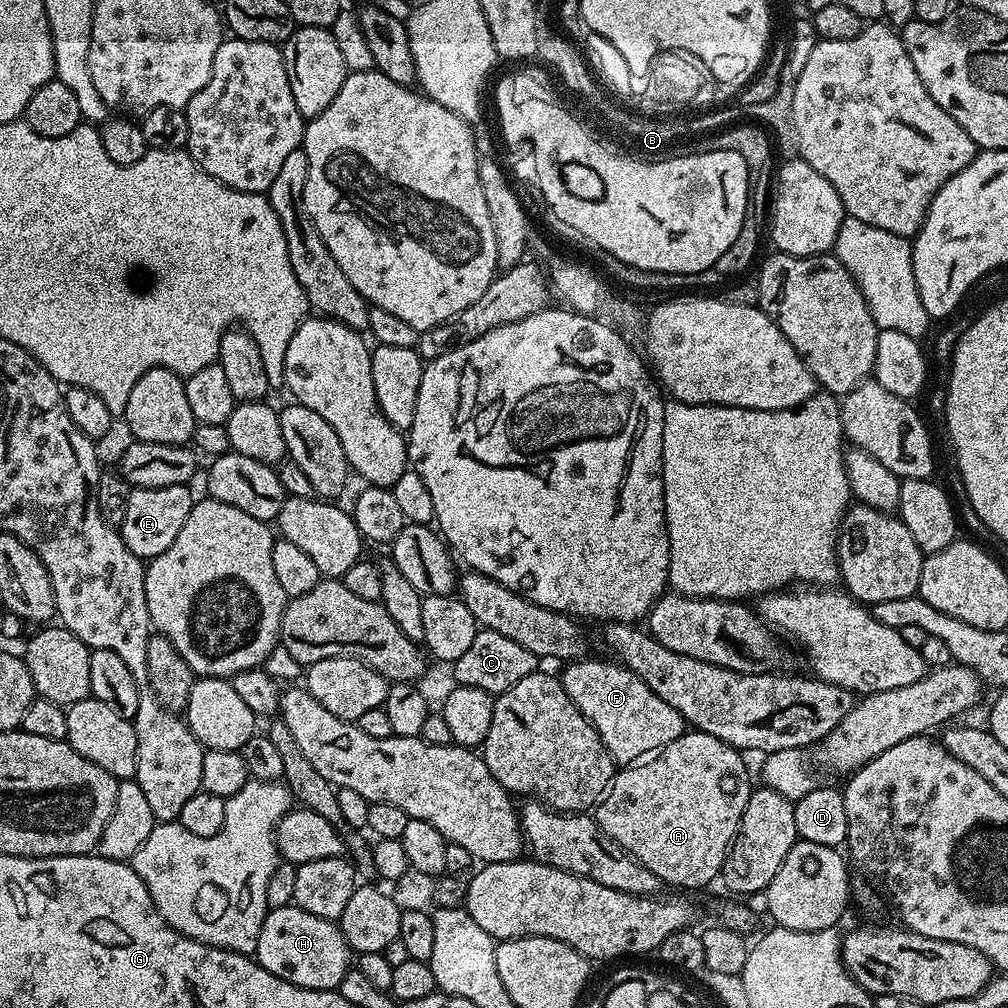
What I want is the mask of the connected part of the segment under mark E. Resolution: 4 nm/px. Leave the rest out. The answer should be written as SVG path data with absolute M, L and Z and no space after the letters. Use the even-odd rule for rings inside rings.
M187 483L162 486L156 489L133 487L128 494L126 514L118 526L124 544L135 556L147 562L158 554L170 550L174 538L182 531L186 518L190 518L190 510L194 503L194 495Z

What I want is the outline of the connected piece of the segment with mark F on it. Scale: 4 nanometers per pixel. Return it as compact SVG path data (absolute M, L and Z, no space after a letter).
M581 658L565 663L559 673L566 694L578 710L598 730L606 750L620 766L631 766L651 757L667 744L676 744L686 729L684 717L674 710L642 678L619 662Z

